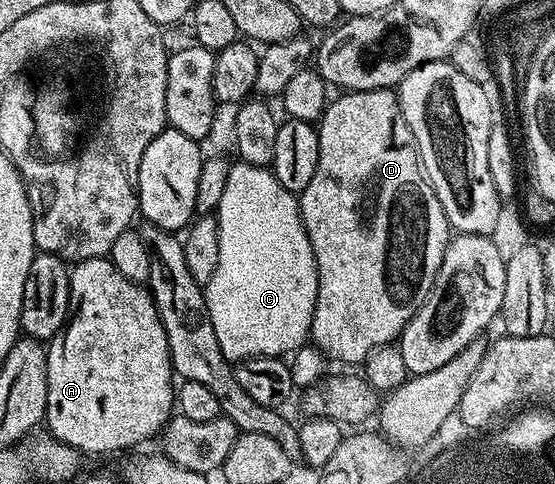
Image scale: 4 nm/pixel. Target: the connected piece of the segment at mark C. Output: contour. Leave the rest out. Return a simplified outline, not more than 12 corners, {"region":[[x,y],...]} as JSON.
{"region":[[234,162],[205,285],[224,358],[307,343],[318,271],[298,196]]}

